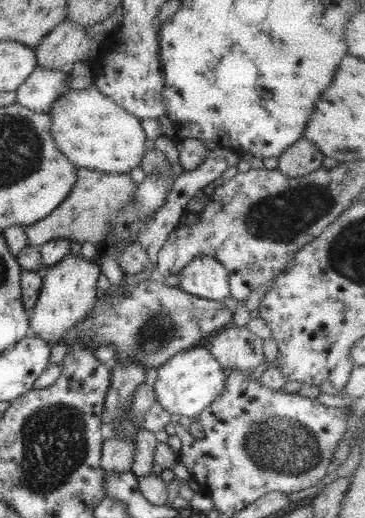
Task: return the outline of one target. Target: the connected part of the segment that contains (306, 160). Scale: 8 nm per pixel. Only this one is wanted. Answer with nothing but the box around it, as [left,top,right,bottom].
[276,136,324,176]

